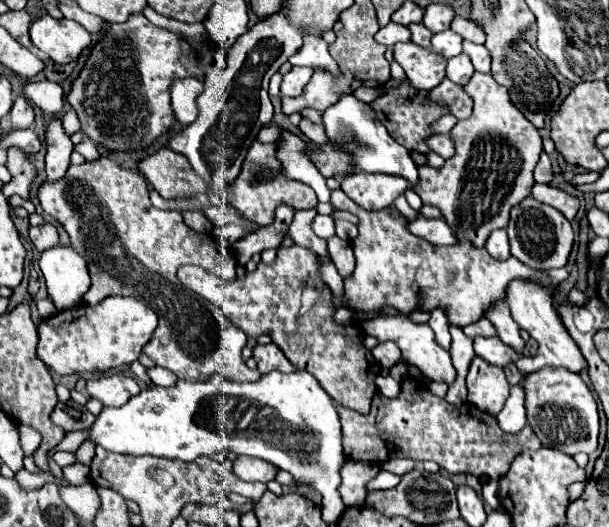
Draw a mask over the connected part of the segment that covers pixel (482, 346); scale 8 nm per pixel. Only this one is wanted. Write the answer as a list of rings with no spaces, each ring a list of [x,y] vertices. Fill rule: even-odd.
[[[497,336],[491,338],[475,338],[475,354],[485,358],[487,362],[495,366],[505,366],[509,362],[517,362],[523,354],[519,354],[515,348],[503,344]]]

